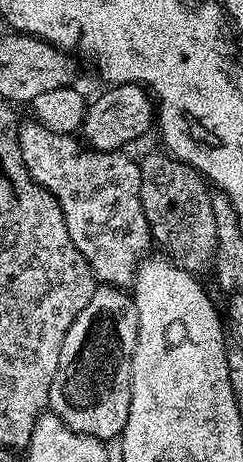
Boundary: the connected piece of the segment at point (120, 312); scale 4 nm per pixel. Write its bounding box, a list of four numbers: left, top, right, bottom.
[47,286,138,442]

